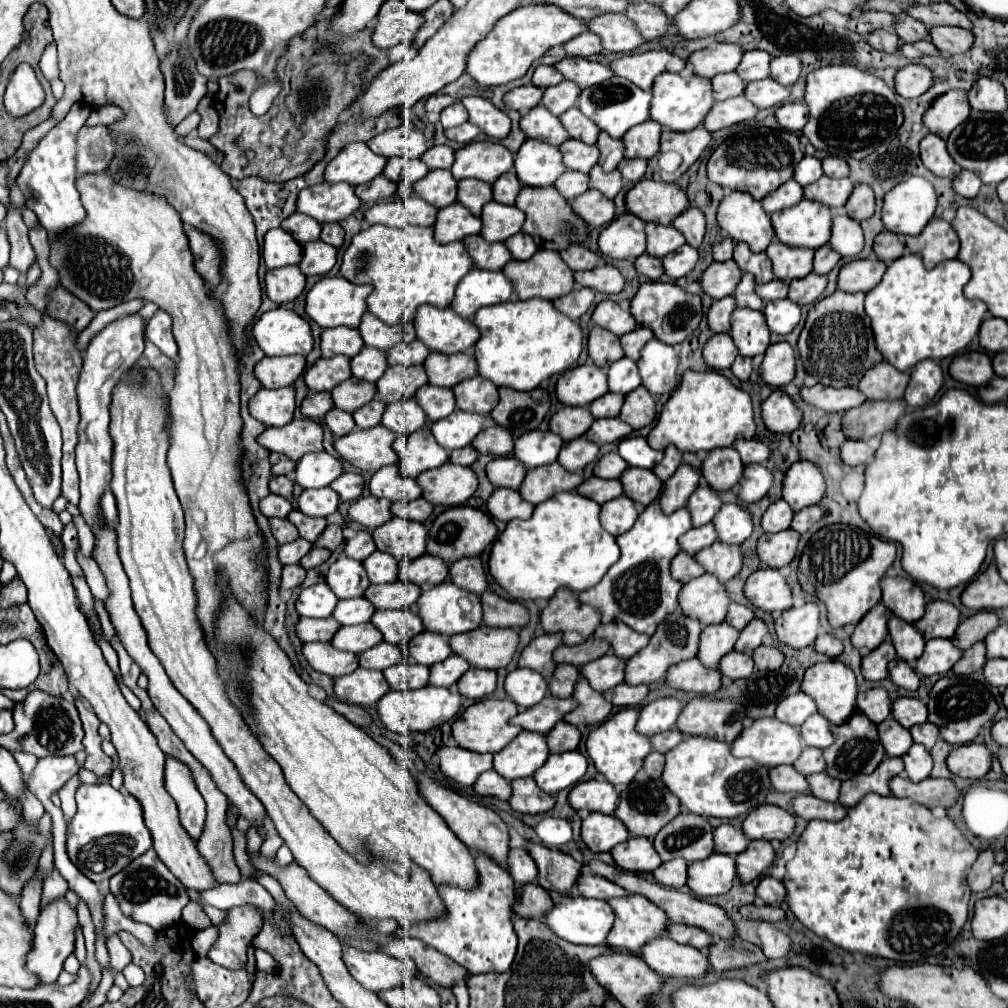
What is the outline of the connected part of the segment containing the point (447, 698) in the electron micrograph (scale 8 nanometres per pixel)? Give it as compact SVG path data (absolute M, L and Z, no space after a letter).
M424 686L418 690L410 692L400 692L400 690L390 690L380 702L378 702L378 716L382 724L398 734L408 736L410 732L424 732L430 728L436 728L448 720L452 720L462 706L462 696L460 692L452 688L436 688L436 686Z

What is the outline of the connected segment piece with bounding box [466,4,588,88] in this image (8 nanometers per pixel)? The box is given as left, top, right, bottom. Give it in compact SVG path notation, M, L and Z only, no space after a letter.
M522 4L520 8L512 10L496 26L492 32L480 40L472 52L466 56L466 74L474 78L480 86L500 86L508 84L512 80L522 78L530 64L538 60L548 48L560 46L574 36L582 34L586 28L584 20L578 20L566 12L562 12L556 6L534 6L534 4Z

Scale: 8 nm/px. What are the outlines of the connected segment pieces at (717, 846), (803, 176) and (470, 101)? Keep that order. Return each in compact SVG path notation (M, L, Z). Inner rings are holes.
M722 824L714 830L714 852L736 856L748 848L750 840L744 836L740 828L734 828L732 824Z
M804 156L804 158L800 160L800 164L796 166L796 170L794 170L794 180L796 180L798 184L802 184L802 186L808 186L808 184L816 182L822 174L824 174L824 172L822 172L820 160L814 158L814 156Z
M466 96L460 102L466 106L466 110L470 114L470 122L478 124L488 136L502 140L510 134L512 122L510 122L508 114L498 110L490 100L480 98L480 96Z

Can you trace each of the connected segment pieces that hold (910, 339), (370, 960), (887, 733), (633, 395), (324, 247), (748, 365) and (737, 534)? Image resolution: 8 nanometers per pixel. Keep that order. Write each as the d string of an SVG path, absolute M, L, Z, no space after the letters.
M904 254L898 260L894 260L888 266L882 282L866 294L866 314L872 320L872 332L874 332L878 350L884 354L884 360L898 370L910 370L920 360L926 360L926 358L942 360L964 350L972 342L972 338L978 334L978 328L988 312L988 306L984 302L964 298L962 288L968 284L968 280L970 280L970 268L958 258L940 262L932 270L924 268L920 254Z
M352 946L344 948L342 956L348 972L368 990L380 992L404 984L408 978L418 974L412 960L396 960L384 952L366 952Z
M886 718L882 724L878 724L878 732L880 732L880 742L884 744L886 756L890 756L890 758L904 756L910 750L910 746L914 744L910 730L906 730L894 718Z
M636 388L630 394L626 394L620 418L626 420L634 430L644 428L656 418L656 400L654 396L644 388Z
M322 240L304 244L304 258L300 262L300 270L306 276L326 274L332 270L334 264L336 264L336 248L332 248L330 244L324 244Z
M738 356L736 362L732 364L732 372L738 380L748 380L750 372L752 372L752 360L744 358L744 356Z
M724 504L712 522L718 538L726 544L742 544L754 530L752 514L742 504Z

